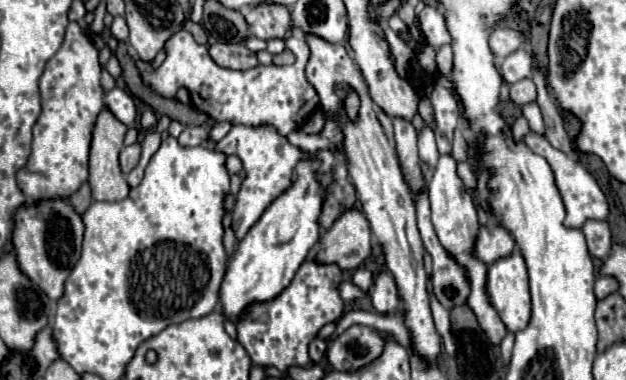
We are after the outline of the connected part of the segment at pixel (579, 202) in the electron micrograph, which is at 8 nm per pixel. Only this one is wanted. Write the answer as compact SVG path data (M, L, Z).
M529 132L525 136L525 144L539 156L543 156L553 174L555 174L555 182L557 182L557 188L561 192L561 198L563 198L563 204L565 204L565 210L567 210L567 228L581 228L585 220L593 218L593 220L605 220L609 214L609 205L603 190L599 188L599 184L595 182L595 178L573 158L573 156L567 156L563 154L561 150L555 150L543 136L535 134L535 132Z

